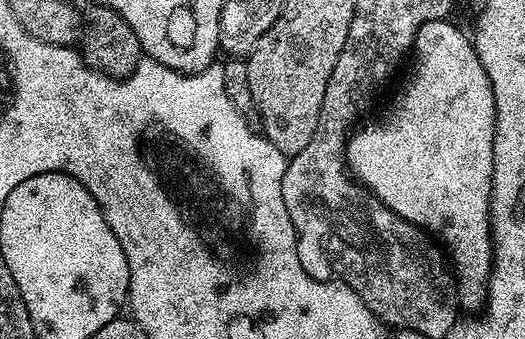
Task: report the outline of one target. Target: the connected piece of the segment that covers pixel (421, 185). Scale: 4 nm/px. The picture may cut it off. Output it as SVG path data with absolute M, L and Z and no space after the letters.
M451 20L421 24L415 37L413 58L414 54L419 61L416 78L404 92L391 118L375 127L360 125L348 137L347 168L360 186L376 194L390 210L397 212L397 216L426 230L442 243L453 267L460 307L467 312L479 312L487 305L487 286L491 283L491 264L495 260L491 236L495 107L483 106L483 98L484 102L490 100L493 88L477 56L474 41L468 35L466 38Z

